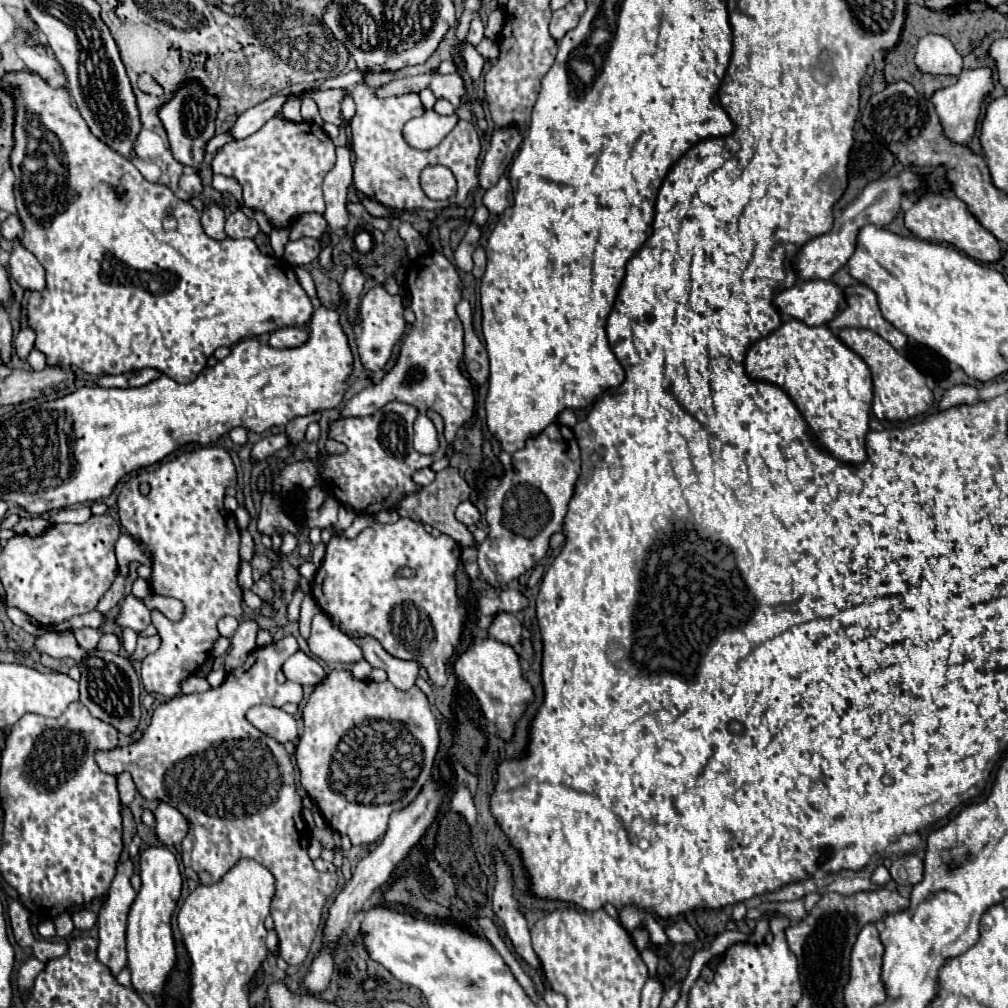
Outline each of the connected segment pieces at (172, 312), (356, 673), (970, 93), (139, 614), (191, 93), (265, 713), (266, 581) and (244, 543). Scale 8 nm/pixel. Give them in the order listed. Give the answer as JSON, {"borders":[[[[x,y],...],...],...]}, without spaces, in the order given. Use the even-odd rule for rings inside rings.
{"borders":[[[[9,73],[1,81],[3,89],[13,89],[15,93],[15,103],[17,103],[17,117],[15,117],[15,149],[11,153],[11,167],[15,173],[15,199],[17,199],[17,215],[23,223],[23,247],[29,249],[39,263],[47,271],[47,287],[43,291],[35,291],[29,297],[27,313],[29,313],[29,327],[35,329],[37,339],[35,339],[35,349],[45,353],[47,365],[69,365],[77,367],[85,373],[95,373],[95,375],[119,375],[119,373],[129,373],[129,371],[139,371],[145,367],[153,367],[177,383],[189,383],[193,381],[199,371],[207,365],[207,359],[213,355],[213,351],[221,345],[235,345],[241,339],[247,337],[259,337],[271,331],[277,331],[281,327],[303,327],[311,319],[311,299],[305,293],[305,289],[299,285],[293,267],[277,257],[263,255],[259,247],[255,245],[253,239],[231,239],[225,237],[223,241],[215,241],[207,237],[203,227],[201,227],[201,215],[199,211],[175,193],[161,185],[161,183],[151,183],[147,181],[137,167],[133,165],[131,159],[113,153],[105,143],[101,143],[91,129],[87,127],[85,119],[77,109],[71,105],[71,97],[67,89],[57,89],[51,87],[41,75],[37,73]],[[171,213],[177,219],[177,229],[175,231],[165,231],[163,229],[163,217]]],[[[359,661],[359,663],[355,663],[355,665],[351,667],[351,675],[353,675],[355,679],[363,681],[363,679],[369,679],[371,669],[373,669],[373,667],[371,667],[367,661]]],[[[977,67],[977,69],[963,69],[957,83],[951,87],[945,87],[933,95],[933,105],[939,115],[939,123],[943,127],[943,133],[947,139],[959,145],[967,145],[977,129],[981,105],[985,97],[993,91],[993,71],[989,67]]],[[[135,595],[123,597],[123,601],[119,605],[119,611],[117,611],[113,621],[119,627],[131,627],[133,631],[143,631],[151,623],[149,621],[149,609]]],[[[187,83],[183,85],[161,109],[159,119],[165,125],[173,157],[181,165],[189,165],[195,171],[199,171],[203,159],[205,159],[205,145],[215,135],[215,115],[217,115],[219,101],[205,93],[205,87],[199,83]]],[[[259,705],[247,713],[249,723],[253,723],[261,733],[273,737],[279,743],[299,739],[299,719],[285,713],[279,707]]],[[[265,575],[263,579],[259,579],[259,581],[255,581],[253,583],[253,593],[257,593],[263,601],[269,601],[271,597],[273,597],[273,585],[271,585],[271,577],[269,575]]],[[[247,529],[240,532],[239,554],[243,561],[251,561],[253,559],[253,539],[251,539],[251,535],[249,535]]]]}

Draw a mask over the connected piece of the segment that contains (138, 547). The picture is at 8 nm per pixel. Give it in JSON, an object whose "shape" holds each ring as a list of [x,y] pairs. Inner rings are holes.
{"shape":[[[125,533],[119,537],[119,541],[115,545],[115,553],[117,553],[117,559],[119,559],[123,575],[127,575],[127,563],[129,561],[151,565],[151,557],[149,557],[149,551],[145,549],[145,545],[137,543],[133,537],[129,537]]]}

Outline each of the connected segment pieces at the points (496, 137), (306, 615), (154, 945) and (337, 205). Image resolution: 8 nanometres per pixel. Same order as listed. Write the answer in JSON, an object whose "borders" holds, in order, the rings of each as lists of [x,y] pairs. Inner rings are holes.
{"borders":[[[[495,129],[495,133],[491,135],[491,145],[479,169],[481,189],[493,187],[499,181],[499,177],[505,175],[521,141],[523,141],[523,135],[517,129]]],[[[307,595],[301,603],[299,617],[299,632],[303,638],[309,638],[312,618],[319,611],[320,608],[313,596]]],[[[149,847],[141,853],[141,891],[129,911],[127,923],[127,955],[131,969],[131,985],[137,993],[161,993],[167,977],[175,967],[175,943],[171,933],[171,915],[181,895],[181,873],[175,855],[167,847]]],[[[345,147],[337,149],[337,163],[323,179],[323,193],[327,211],[323,217],[333,227],[335,233],[343,233],[349,221],[347,213],[347,199],[353,185],[353,169],[351,169],[351,155]]]]}

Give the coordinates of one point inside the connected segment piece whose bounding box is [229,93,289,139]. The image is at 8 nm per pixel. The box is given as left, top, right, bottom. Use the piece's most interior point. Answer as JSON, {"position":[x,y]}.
{"position":[253,119]}

